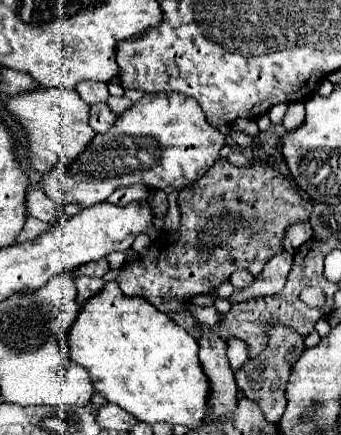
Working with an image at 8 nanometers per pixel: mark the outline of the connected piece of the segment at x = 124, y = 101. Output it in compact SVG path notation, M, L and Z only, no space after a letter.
M111 97L111 99L107 101L107 105L109 105L109 109L113 109L113 113L117 115L117 113L123 113L125 109L129 109L129 107L131 107L131 101L129 101L127 97Z

